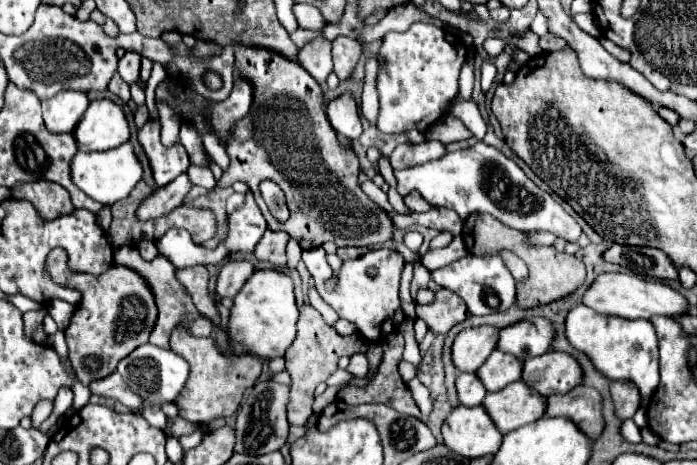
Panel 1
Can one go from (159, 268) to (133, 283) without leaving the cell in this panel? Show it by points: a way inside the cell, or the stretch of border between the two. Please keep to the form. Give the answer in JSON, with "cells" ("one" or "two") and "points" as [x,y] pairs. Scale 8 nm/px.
{"cells":"two","points":[[113,262],[136,270],[152,288],[158,306],[158,318],[148,343]]}

